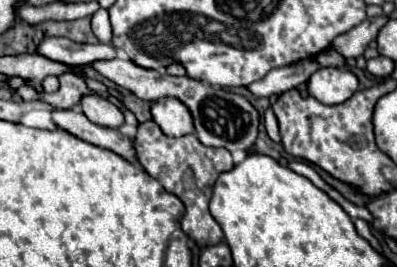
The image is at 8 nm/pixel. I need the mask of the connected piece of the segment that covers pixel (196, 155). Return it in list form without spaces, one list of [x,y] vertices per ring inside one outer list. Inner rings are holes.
[[[153,120],[143,122],[139,126],[133,146],[137,150],[137,160],[145,168],[145,172],[149,176],[153,176],[155,180],[159,180],[167,192],[175,194],[185,204],[187,212],[181,220],[183,232],[189,238],[193,238],[199,248],[207,248],[207,246],[223,242],[223,230],[217,224],[217,220],[209,214],[209,200],[213,194],[215,178],[219,178],[219,174],[223,174],[223,172],[231,170],[231,166],[235,166],[231,152],[223,150],[223,148],[203,146],[195,138],[195,134],[187,134],[187,136],[179,136],[179,138],[165,136]]]

